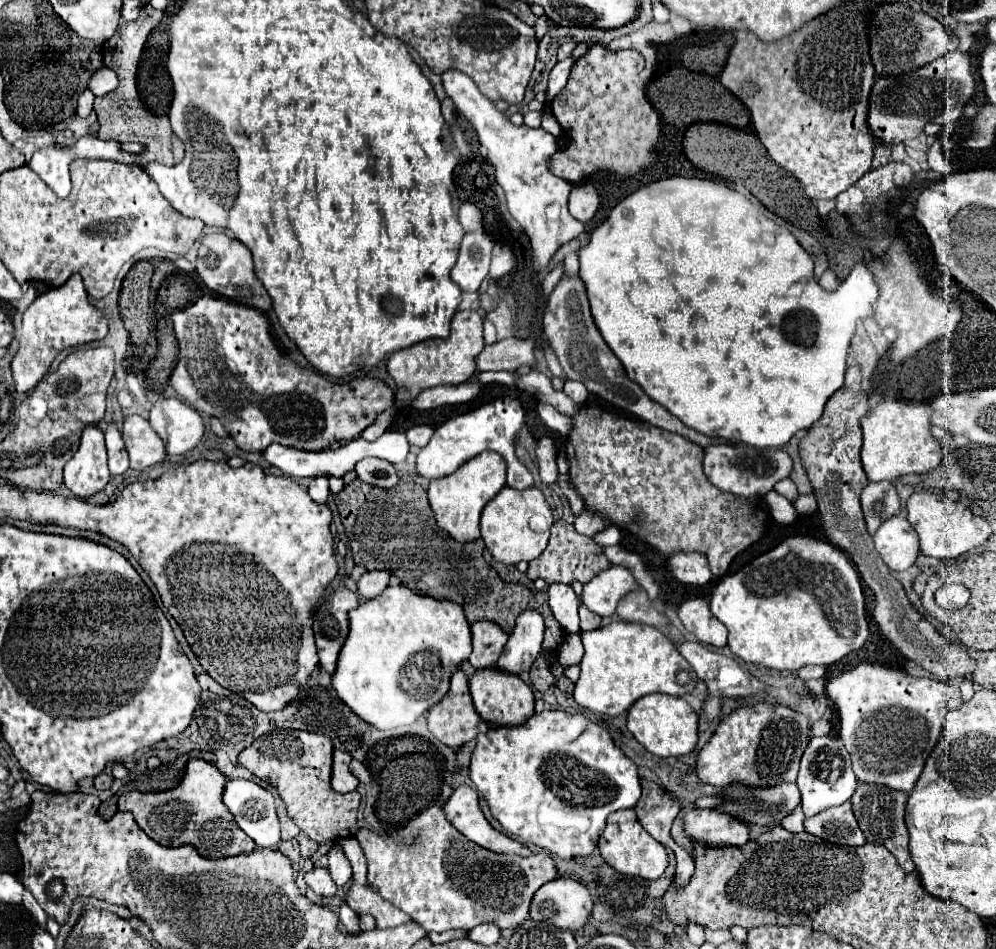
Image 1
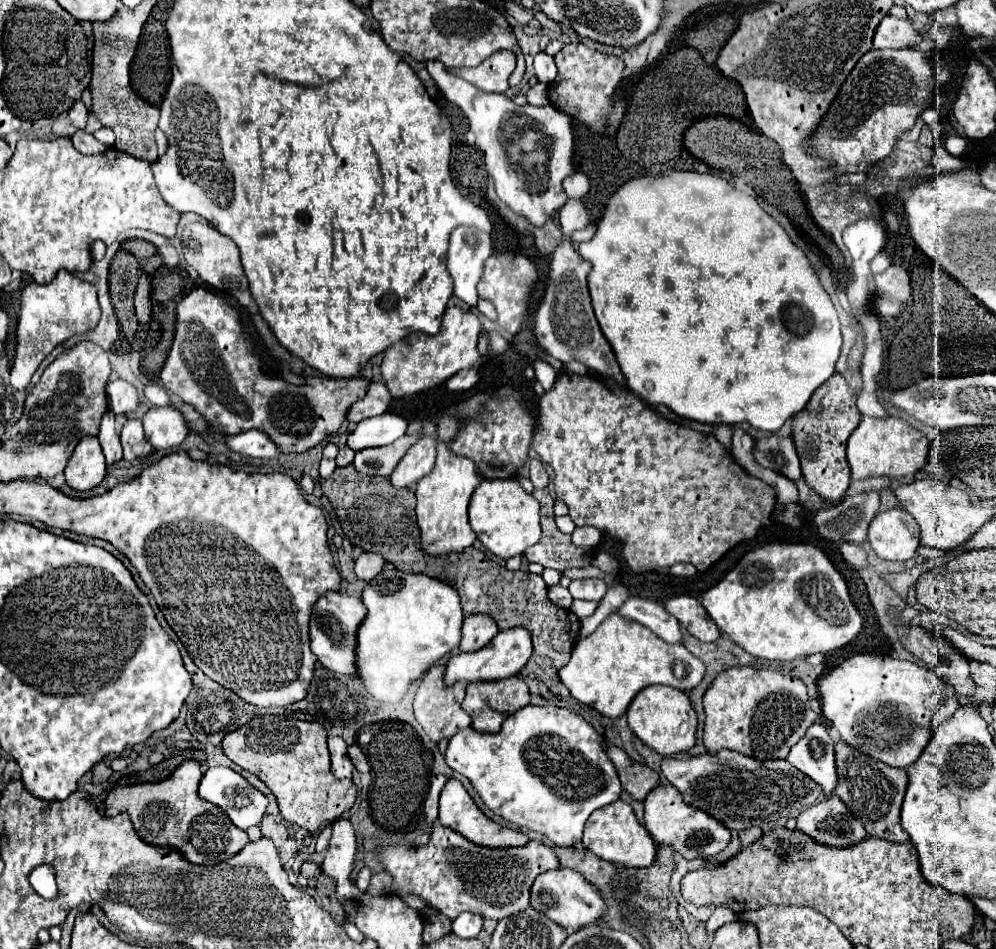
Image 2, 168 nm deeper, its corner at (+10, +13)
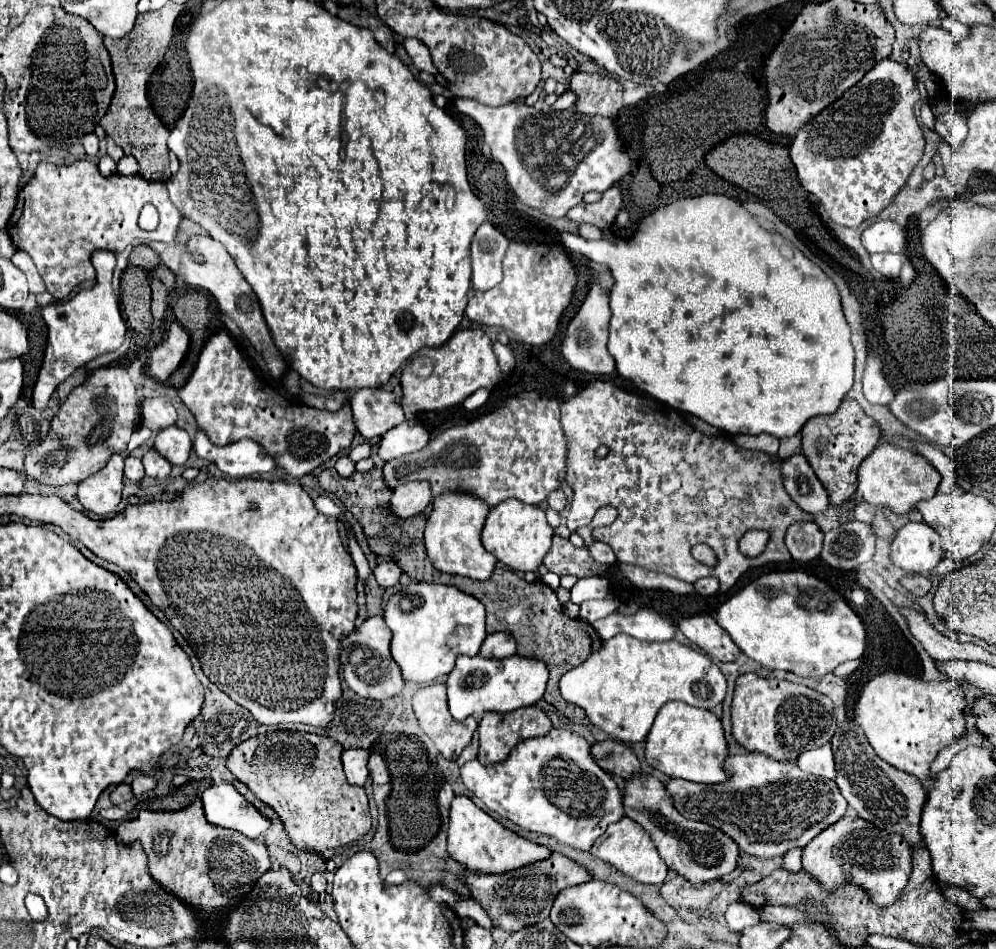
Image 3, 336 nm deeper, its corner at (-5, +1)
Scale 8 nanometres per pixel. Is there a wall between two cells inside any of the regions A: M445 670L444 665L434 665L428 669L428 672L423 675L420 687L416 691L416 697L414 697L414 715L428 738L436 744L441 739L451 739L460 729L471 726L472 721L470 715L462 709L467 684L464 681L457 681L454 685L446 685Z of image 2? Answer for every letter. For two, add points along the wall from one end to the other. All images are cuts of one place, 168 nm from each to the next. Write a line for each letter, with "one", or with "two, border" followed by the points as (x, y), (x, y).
A: one

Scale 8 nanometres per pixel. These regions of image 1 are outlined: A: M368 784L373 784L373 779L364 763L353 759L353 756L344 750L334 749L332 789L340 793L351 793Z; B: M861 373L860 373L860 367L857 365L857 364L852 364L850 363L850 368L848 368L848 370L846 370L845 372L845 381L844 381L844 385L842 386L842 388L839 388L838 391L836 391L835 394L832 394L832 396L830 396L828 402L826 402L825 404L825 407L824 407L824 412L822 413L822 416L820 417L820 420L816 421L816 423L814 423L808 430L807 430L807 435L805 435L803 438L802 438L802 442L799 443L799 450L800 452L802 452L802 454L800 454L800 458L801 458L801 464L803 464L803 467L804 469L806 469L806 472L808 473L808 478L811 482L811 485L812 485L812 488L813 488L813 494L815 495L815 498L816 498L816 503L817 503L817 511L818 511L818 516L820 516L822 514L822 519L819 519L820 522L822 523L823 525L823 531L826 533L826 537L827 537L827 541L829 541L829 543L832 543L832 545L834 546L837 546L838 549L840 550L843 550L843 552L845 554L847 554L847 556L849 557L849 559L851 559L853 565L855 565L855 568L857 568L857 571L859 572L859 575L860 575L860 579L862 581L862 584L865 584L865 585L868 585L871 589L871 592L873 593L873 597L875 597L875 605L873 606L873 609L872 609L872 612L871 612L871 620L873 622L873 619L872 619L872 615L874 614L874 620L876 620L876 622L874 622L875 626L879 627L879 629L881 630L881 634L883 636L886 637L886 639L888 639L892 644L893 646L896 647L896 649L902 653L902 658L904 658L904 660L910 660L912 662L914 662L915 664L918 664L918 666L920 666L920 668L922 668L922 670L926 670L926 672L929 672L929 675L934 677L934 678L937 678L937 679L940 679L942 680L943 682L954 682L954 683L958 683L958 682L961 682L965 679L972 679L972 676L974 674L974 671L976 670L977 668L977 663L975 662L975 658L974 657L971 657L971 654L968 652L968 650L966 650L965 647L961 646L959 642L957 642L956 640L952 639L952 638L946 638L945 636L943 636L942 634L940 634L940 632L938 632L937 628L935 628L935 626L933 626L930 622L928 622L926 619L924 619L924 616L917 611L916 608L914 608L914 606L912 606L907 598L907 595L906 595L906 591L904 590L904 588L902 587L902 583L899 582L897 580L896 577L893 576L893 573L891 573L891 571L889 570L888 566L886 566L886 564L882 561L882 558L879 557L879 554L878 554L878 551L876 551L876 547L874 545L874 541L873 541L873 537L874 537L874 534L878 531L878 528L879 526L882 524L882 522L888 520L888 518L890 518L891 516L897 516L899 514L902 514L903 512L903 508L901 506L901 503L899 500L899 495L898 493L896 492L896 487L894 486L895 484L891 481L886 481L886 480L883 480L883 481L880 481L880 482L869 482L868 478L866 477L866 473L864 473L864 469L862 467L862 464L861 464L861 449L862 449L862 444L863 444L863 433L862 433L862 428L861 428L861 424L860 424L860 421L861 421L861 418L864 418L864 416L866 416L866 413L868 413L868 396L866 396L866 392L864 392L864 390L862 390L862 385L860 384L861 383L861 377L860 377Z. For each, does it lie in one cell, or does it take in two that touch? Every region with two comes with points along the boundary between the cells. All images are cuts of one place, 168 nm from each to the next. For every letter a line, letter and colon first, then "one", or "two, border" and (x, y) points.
A: two, border (353, 759), (349, 763), (349, 770), (362, 784)
B: two, border (869, 483), (861, 491), (860, 509), (865, 529), (872, 537)

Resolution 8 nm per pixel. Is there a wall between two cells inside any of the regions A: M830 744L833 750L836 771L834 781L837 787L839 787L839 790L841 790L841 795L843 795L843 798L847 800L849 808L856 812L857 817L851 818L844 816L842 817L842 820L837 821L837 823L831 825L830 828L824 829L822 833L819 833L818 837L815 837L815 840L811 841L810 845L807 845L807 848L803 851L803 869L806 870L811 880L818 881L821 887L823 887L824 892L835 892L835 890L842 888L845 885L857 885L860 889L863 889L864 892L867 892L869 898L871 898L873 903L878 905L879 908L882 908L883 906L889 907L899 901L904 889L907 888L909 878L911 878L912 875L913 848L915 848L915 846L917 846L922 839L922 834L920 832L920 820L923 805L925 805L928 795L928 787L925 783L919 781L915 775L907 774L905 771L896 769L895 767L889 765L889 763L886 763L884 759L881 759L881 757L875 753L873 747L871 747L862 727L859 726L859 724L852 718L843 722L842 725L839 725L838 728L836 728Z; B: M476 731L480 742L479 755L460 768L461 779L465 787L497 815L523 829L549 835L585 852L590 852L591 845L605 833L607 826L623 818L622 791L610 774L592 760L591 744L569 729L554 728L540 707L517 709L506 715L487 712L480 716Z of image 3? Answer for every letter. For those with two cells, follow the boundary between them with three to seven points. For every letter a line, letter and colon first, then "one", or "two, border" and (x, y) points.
A: two, border (857, 816), (861, 816), (868, 822), (890, 833), (898, 832), (912, 848)
B: two, border (553, 728), (545, 735), (521, 740), (501, 762), (483, 764), (476, 759)

